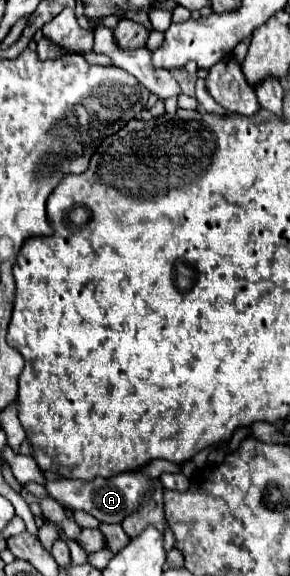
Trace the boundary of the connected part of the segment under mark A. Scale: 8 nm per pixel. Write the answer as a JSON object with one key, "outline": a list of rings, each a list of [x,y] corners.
{"outline":[[[127,471],[127,473],[113,475],[109,479],[95,477],[93,481],[77,481],[77,479],[61,479],[61,481],[53,481],[53,483],[47,481],[45,489],[47,489],[49,497],[59,501],[61,505],[67,505],[73,511],[77,511],[77,509],[87,511],[93,517],[97,517],[101,523],[121,523],[127,515],[131,515],[141,505],[141,499],[151,489],[151,483],[149,483],[147,475]]]}

